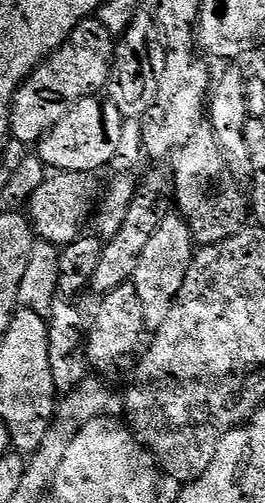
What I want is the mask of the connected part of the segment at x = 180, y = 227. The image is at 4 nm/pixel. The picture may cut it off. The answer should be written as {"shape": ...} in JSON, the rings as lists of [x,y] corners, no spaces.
{"shape":[[[169,213],[162,216],[161,223],[156,227],[155,233],[149,237],[147,245],[141,251],[141,256],[137,258],[136,267],[131,272],[133,288],[137,290],[141,309],[146,316],[161,317],[168,311],[173,297],[179,293],[183,285],[194,254],[193,234],[189,232],[189,226],[180,214]]]}

